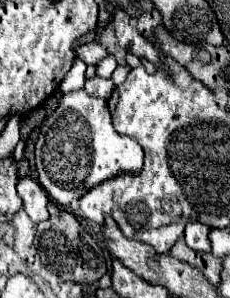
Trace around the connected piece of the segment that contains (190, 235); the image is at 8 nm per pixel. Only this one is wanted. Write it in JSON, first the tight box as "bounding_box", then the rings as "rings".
{"bounding_box":[185,222,209,252],"rings":[[[189,222],[185,226],[185,242],[197,252],[209,252],[209,226],[201,222]]]}

